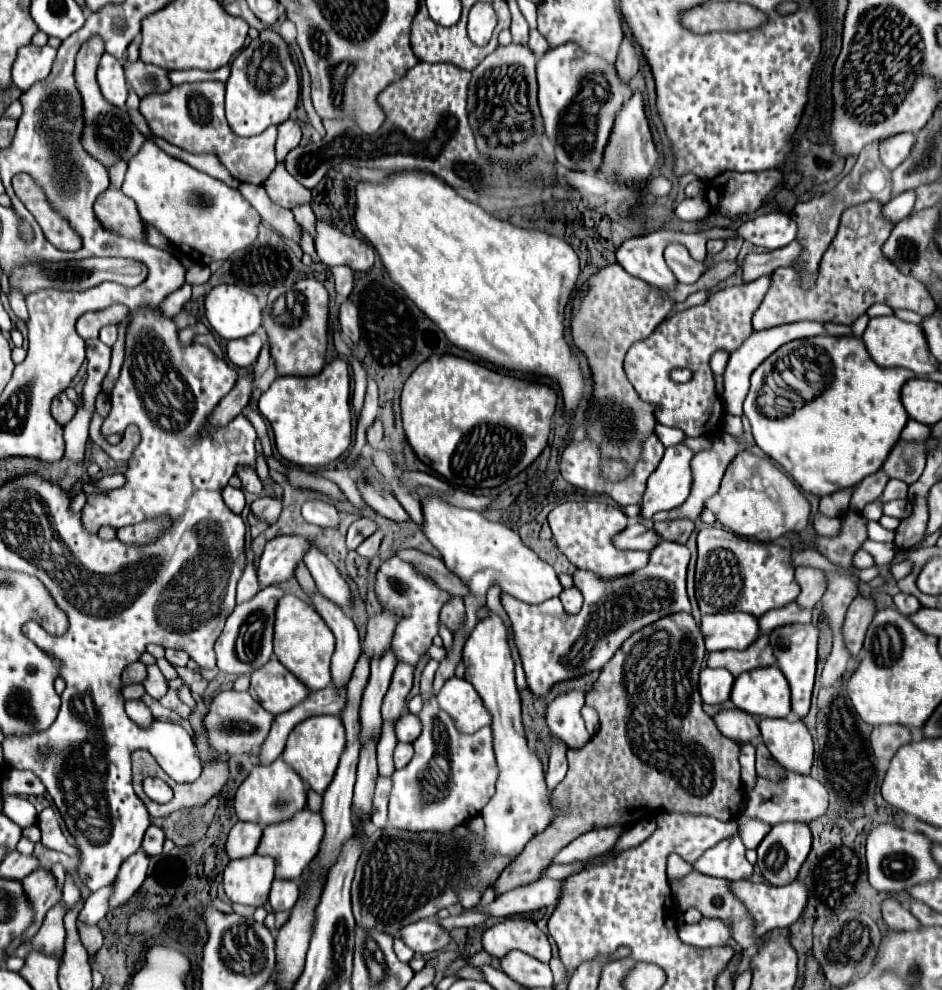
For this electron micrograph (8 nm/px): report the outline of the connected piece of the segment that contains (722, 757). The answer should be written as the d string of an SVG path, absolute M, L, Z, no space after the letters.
M689 613L659 619L657 623L643 627L641 631L637 631L637 635L631 635L623 643L617 655L613 655L613 659L603 667L599 679L593 685L593 691L585 695L585 703L593 707L601 717L601 739L597 733L587 745L567 751L567 777L553 791L553 807L559 811L559 815L543 833L535 835L527 843L517 859L513 859L505 867L495 883L497 893L505 893L513 887L535 881L565 845L569 845L581 833L594 828L609 827L613 823L629 825L635 823L643 813L655 811L711 813L711 817L717 817L719 821L737 817L737 803L741 803L743 795L739 765L739 753L743 745L739 741L727 739L725 735L721 735L719 745L719 729L703 711L699 695L699 671L703 665L703 657L703 635L699 633Z

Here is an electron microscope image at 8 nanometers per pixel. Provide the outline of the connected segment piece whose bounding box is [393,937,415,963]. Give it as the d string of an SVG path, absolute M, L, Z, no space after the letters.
M395 937L393 949L395 949L395 953L397 953L399 961L403 961L403 963L409 963L409 961L413 959L413 955L415 955L415 951L413 951L411 947L407 947L407 945L403 943L403 939L401 939L401 937Z

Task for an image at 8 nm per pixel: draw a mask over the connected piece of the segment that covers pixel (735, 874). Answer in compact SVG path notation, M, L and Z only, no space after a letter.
M739 831L731 839L723 839L715 847L707 849L701 859L693 863L693 869L703 875L723 877L729 881L747 879L753 873L753 865L745 857L745 845Z

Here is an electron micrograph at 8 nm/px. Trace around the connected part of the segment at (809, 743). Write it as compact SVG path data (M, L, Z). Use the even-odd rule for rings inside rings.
M759 719L769 753L785 767L807 775L813 765L813 739L801 719Z

